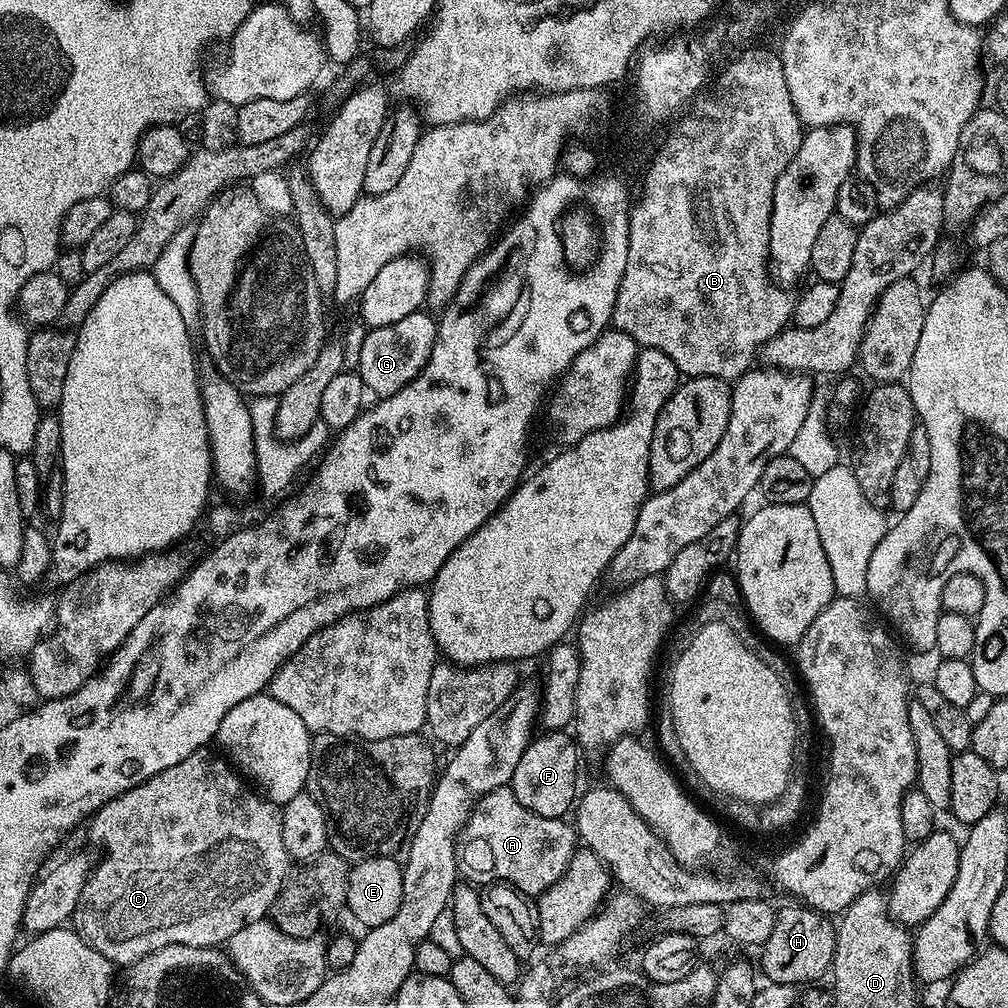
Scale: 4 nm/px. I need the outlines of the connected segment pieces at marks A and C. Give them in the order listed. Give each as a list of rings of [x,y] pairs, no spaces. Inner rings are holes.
[[[511,787],[495,788],[473,807],[467,824],[456,837],[456,855],[459,863],[468,872],[481,876],[484,882],[503,882],[513,885],[517,892],[528,898],[539,897],[552,884],[557,884],[564,875],[572,855],[578,850],[578,833],[567,819],[551,820],[542,814],[534,814],[512,793]]]
[[[201,750],[190,754],[190,758],[182,758],[182,762],[178,762],[178,766],[170,766],[166,770],[154,774],[154,778],[134,786],[126,794],[114,798],[110,803],[103,804],[91,817],[90,825],[92,824],[93,838],[104,847],[104,861],[101,864],[97,863],[89,872],[88,881],[80,895],[78,905],[80,935],[90,947],[98,950],[98,954],[102,954],[116,966],[133,964],[146,954],[150,954],[154,950],[162,950],[162,946],[171,944],[198,946],[199,948],[223,945],[234,934],[238,934],[238,930],[242,930],[250,922],[265,919],[271,913],[272,904],[288,876],[290,857],[286,850],[286,842],[282,842],[280,813],[281,809],[277,805],[261,795],[259,791],[249,787],[238,775],[237,769],[232,767],[227,759],[219,760],[212,750]]]

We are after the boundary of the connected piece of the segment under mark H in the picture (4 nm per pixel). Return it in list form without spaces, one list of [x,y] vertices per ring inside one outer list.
[[[796,906],[800,908],[780,908],[776,914],[774,931],[770,938],[759,949],[760,968],[764,971],[764,980],[773,984],[795,984],[797,986],[812,986],[829,975],[832,959],[834,958],[834,946],[836,945],[836,930],[833,921],[825,918],[814,908]]]

